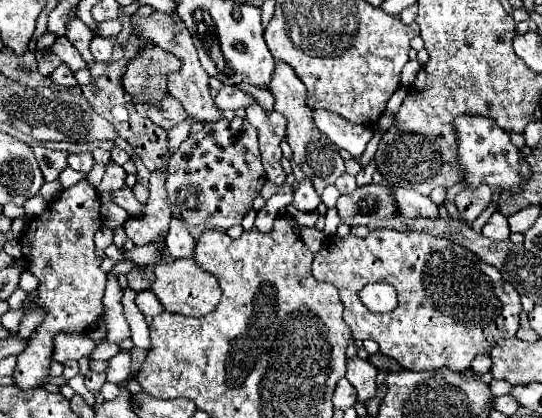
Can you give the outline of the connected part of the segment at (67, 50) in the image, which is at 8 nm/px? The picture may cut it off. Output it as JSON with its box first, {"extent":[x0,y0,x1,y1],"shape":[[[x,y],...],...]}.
{"extent":[44,37,86,71],"shape":[[[66,37],[56,39],[52,47],[46,47],[46,49],[44,49],[44,53],[48,53],[48,51],[50,51],[50,53],[56,53],[72,71],[78,71],[78,69],[84,69],[84,67],[86,67],[82,55],[76,51],[76,47],[74,47]]]}

